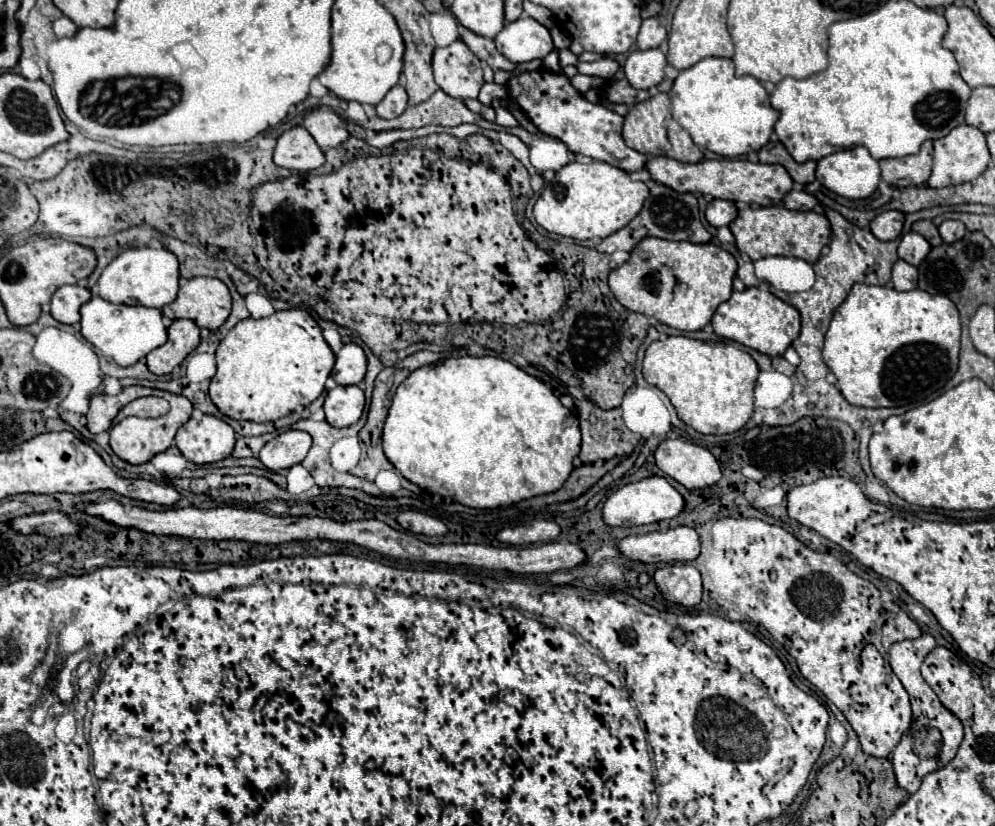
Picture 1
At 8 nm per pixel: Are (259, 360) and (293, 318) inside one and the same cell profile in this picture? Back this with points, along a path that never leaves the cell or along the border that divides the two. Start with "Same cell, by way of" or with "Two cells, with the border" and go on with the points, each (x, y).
Same cell, by way of (270, 334)

